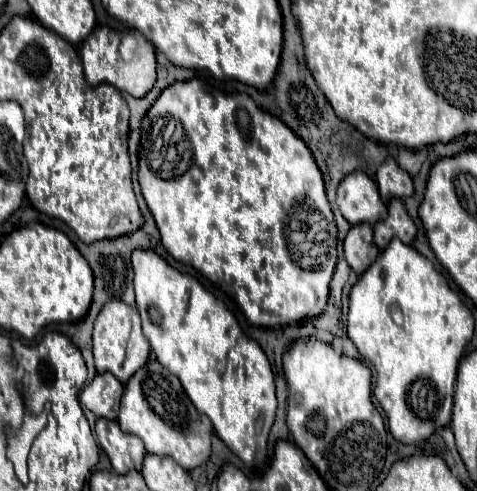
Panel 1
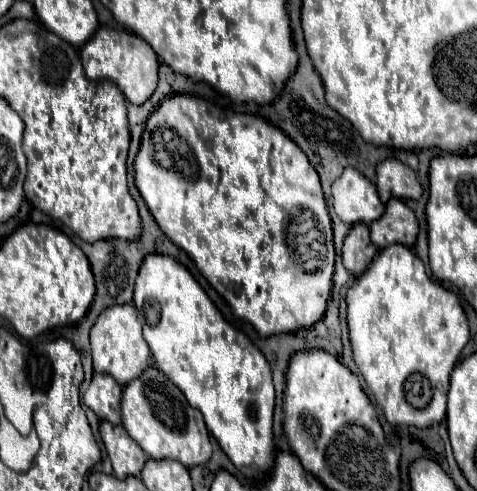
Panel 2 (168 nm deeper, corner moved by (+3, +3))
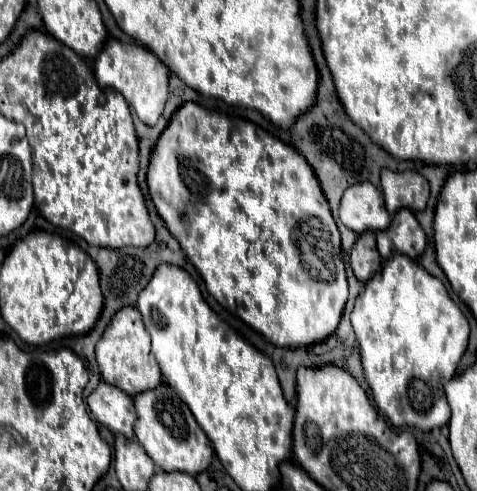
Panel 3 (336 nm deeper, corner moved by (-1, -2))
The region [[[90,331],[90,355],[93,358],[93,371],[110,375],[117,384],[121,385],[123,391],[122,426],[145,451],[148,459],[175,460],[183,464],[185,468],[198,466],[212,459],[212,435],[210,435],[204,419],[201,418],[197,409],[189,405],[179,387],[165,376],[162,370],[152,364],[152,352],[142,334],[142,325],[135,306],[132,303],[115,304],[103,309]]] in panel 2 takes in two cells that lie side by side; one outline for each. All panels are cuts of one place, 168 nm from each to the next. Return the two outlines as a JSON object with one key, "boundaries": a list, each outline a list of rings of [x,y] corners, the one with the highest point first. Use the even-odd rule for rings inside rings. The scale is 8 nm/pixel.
{"boundaries":[[[[132,303],[115,304],[103,309],[90,331],[90,355],[93,358],[94,373],[110,375],[117,384],[124,387],[150,367],[152,352],[142,334],[139,315]]],[[[154,367],[144,369],[143,375],[122,387],[122,426],[131,438],[153,460],[175,460],[190,468],[211,458],[211,437],[204,419],[191,407],[179,387]]]]}

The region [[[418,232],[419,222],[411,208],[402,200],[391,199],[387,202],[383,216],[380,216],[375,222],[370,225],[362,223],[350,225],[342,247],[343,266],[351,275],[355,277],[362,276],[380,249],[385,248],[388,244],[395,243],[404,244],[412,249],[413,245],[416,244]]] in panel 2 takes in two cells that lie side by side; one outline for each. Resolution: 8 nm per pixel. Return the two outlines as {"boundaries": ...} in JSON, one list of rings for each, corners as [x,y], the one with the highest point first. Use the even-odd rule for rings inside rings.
{"boundaries":[[[[391,199],[385,213],[370,224],[370,237],[379,250],[388,244],[404,244],[412,249],[417,241],[419,222],[404,201]]],[[[362,223],[350,225],[344,240],[342,247],[343,266],[351,275],[362,276],[379,251],[371,241],[370,225]]]]}

